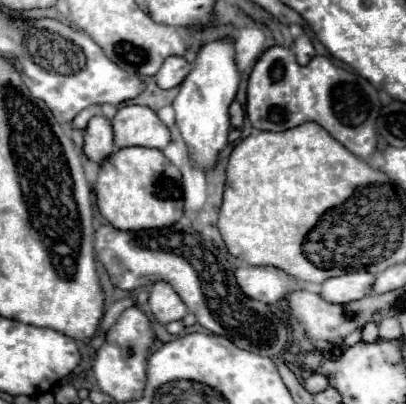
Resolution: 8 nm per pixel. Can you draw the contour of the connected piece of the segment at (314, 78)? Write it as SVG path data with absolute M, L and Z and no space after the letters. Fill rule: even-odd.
M274 45L256 61L248 79L246 115L252 127L260 131L286 131L306 121L316 121L360 159L370 159L376 151L378 133L374 131L374 119L378 111L376 87L358 73L336 67L322 55L316 55L302 67L292 49Z

